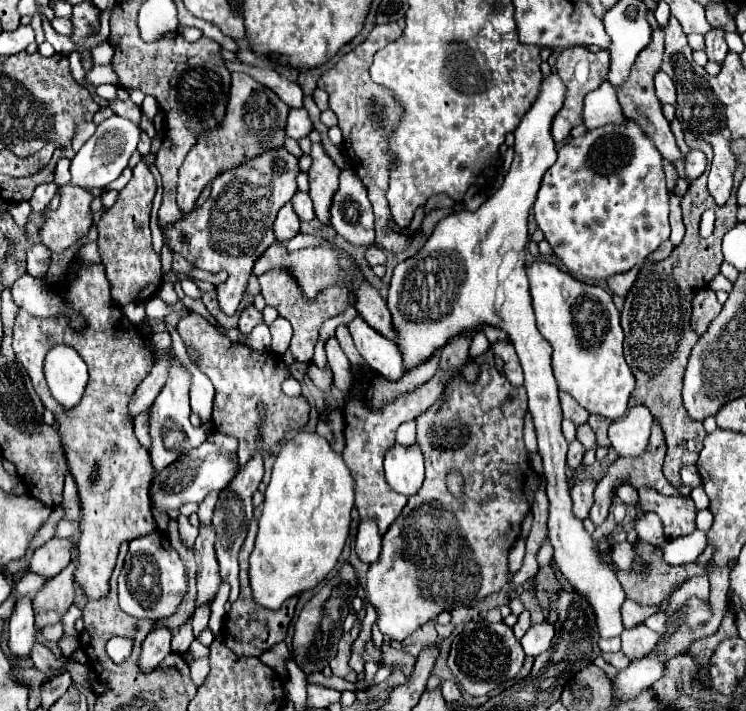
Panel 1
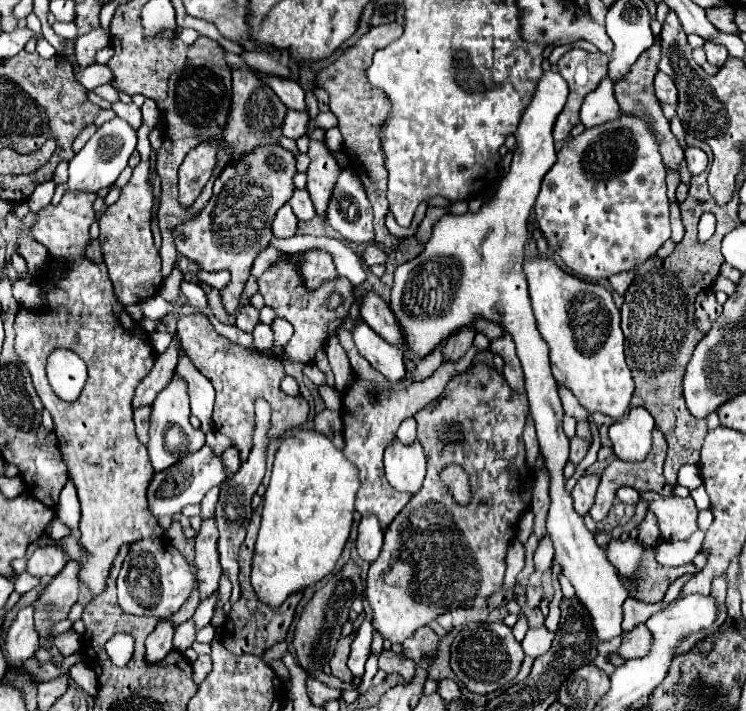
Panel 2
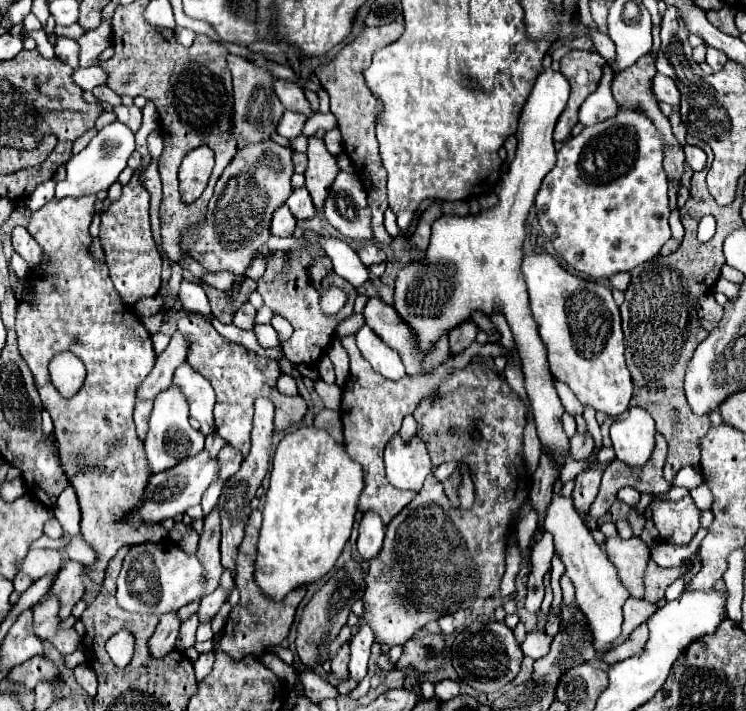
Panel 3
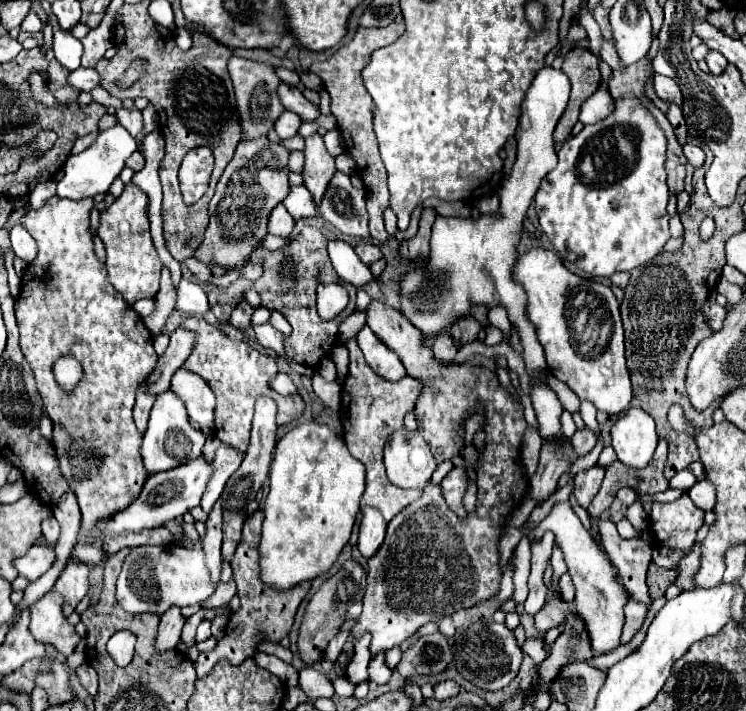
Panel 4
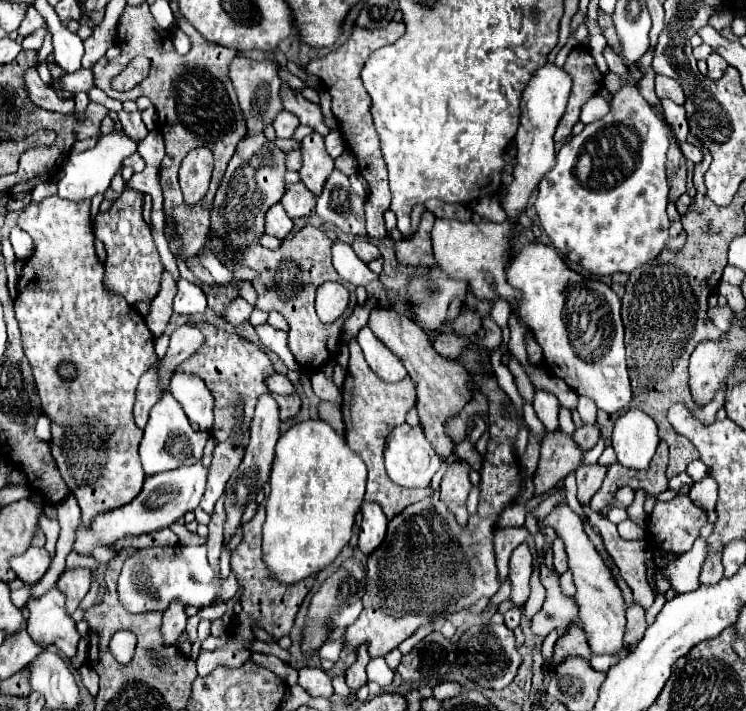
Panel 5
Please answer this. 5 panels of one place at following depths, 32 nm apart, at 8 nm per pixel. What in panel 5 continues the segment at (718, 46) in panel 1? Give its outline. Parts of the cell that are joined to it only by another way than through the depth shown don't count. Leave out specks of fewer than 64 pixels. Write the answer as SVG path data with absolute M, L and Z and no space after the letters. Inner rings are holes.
M712 52L706 62L708 62L708 76L714 78L714 80L716 80L716 78L722 78L724 70L728 68L728 62L726 62L724 58L720 58L718 52Z

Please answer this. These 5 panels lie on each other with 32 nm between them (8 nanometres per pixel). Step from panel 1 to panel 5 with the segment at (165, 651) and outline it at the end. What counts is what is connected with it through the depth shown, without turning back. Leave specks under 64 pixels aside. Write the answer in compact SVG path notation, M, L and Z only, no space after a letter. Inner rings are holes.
M170 604L168 610L162 616L162 646L172 646L178 642L180 634L184 632L186 626L186 614L184 614L184 604Z

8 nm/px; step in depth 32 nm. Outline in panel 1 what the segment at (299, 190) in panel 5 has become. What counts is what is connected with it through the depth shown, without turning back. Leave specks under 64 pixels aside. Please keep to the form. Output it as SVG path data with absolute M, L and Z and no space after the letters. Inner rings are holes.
M296 192L296 196L292 198L292 206L296 210L296 214L300 216L300 220L310 222L314 218L314 208L312 208L312 200L308 194L304 192Z

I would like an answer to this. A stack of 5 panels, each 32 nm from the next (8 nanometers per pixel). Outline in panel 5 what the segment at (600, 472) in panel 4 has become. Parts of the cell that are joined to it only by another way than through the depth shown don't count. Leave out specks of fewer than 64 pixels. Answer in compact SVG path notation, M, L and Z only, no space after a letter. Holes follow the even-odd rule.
M594 464L594 466L580 466L576 470L576 482L578 482L578 502L588 504L590 498L598 492L602 480L606 474L606 466Z

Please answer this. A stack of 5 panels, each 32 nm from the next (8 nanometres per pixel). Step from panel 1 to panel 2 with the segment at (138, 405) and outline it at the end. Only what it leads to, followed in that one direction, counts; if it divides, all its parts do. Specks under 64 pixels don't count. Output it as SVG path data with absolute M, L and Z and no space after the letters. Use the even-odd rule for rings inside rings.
M174 340L170 344L170 348L156 358L152 372L136 388L136 394L132 398L132 410L142 408L142 406L150 406L154 402L158 392L168 386L168 380L172 378L176 364L178 364L178 348L176 348L176 340Z

